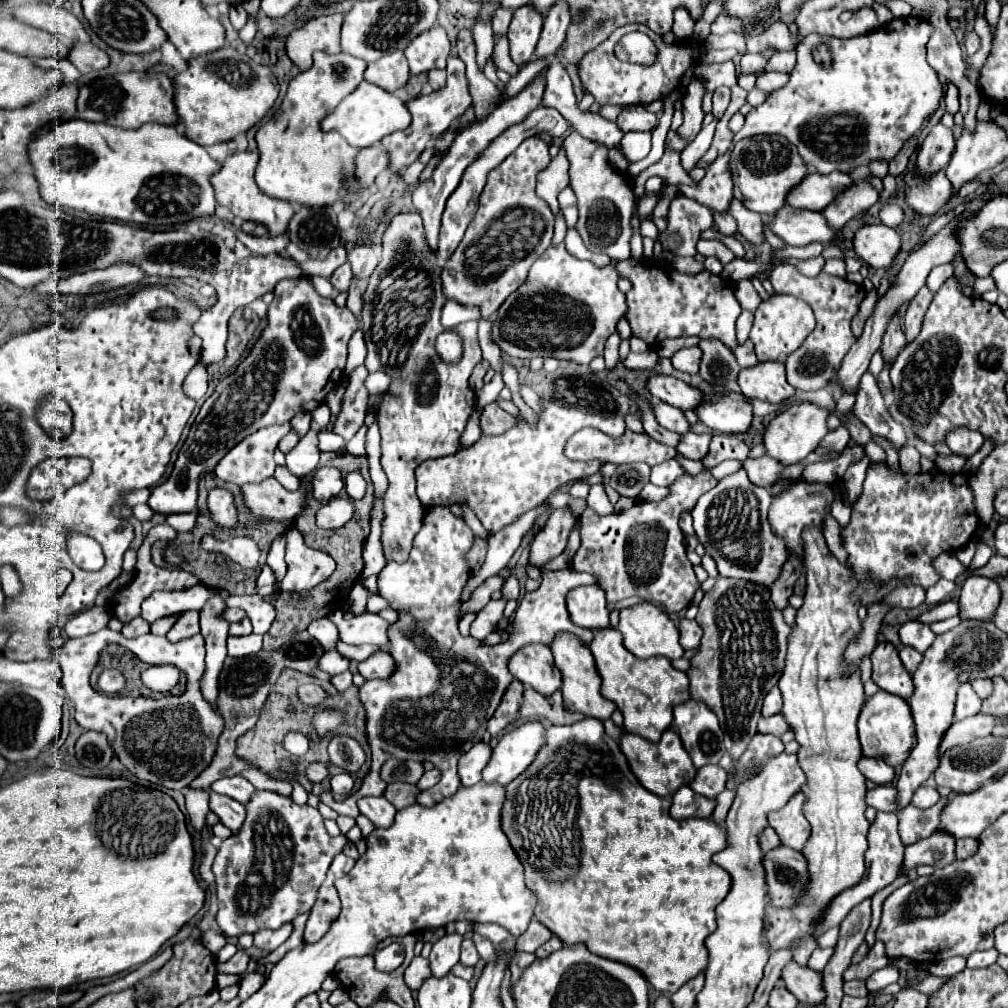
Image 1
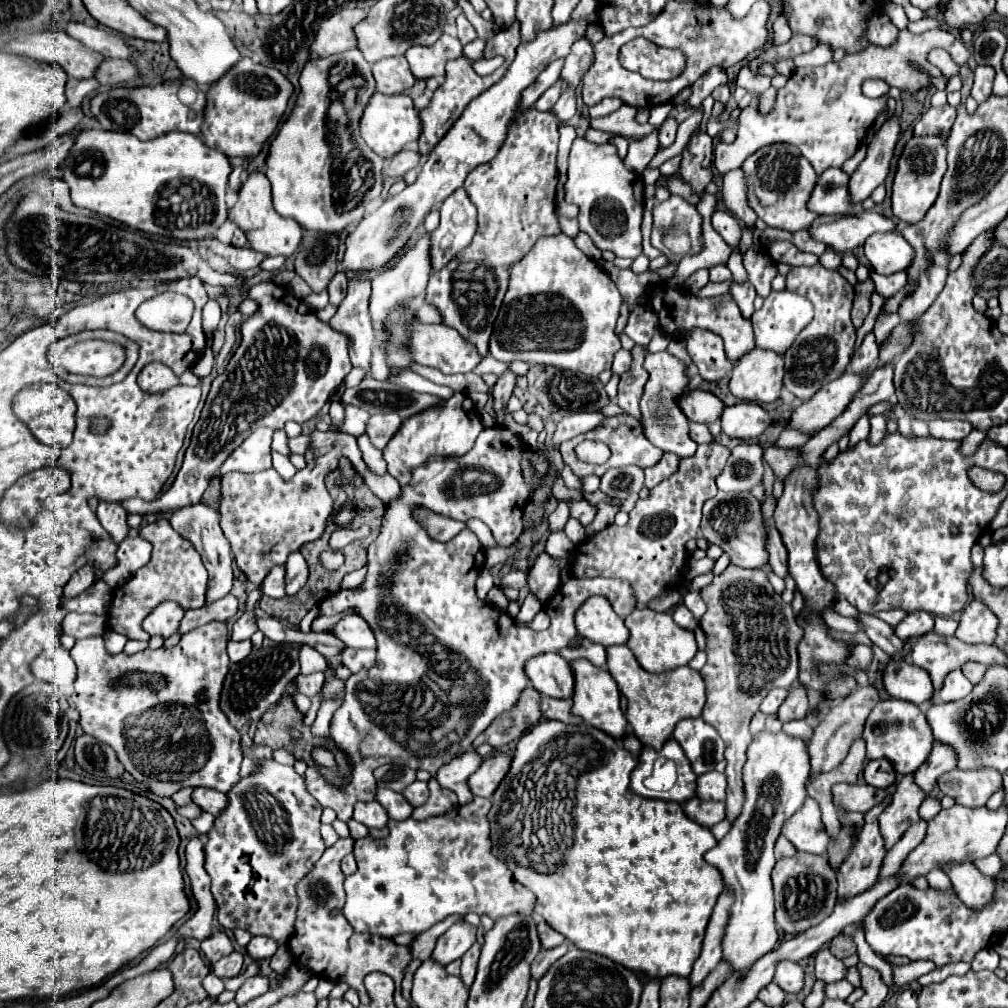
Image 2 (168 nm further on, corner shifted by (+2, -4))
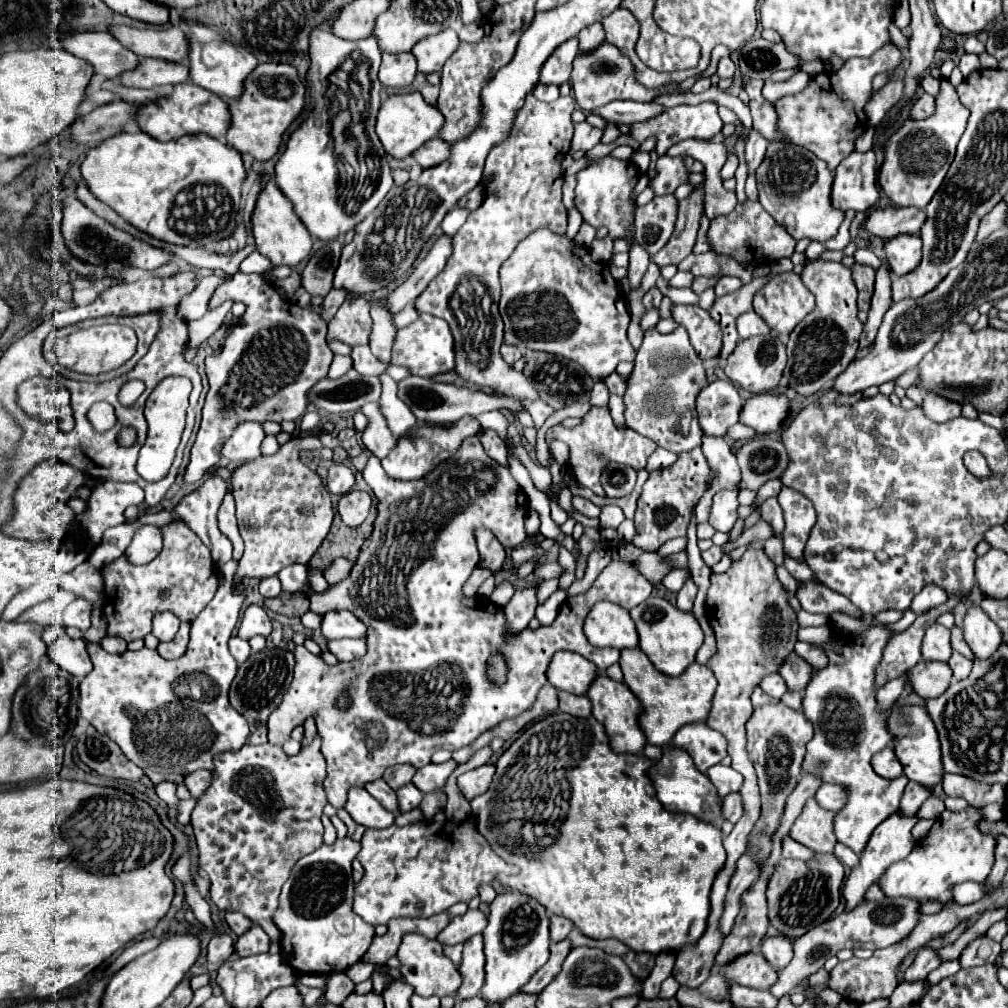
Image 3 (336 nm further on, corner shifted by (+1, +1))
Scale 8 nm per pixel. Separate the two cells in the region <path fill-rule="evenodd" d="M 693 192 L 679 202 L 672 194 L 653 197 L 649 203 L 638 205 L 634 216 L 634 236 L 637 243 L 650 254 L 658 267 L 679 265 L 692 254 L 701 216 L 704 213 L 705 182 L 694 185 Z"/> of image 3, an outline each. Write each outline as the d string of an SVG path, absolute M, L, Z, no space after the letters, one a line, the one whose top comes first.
M705 182L694 185L693 192L678 202L678 217L673 236L651 259L658 267L679 265L692 254L701 216L704 213Z
M672 194L653 197L649 203L638 205L634 216L634 236L650 257L655 256L673 236L678 217L678 201Z

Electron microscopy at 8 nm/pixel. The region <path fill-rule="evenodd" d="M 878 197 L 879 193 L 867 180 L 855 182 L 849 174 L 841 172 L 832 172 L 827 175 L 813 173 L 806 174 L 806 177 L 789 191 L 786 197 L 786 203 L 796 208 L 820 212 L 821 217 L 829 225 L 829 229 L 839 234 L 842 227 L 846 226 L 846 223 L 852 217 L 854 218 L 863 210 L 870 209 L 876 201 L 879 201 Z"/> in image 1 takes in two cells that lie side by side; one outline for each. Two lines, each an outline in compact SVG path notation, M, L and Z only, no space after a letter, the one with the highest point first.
M847 173L806 174L806 177L789 191L786 203L796 208L820 212L853 184L855 181Z
M859 180L847 191L837 195L826 208L820 210L821 217L825 219L830 230L839 234L852 217L870 209L876 201L879 201L878 197L879 193L867 180Z

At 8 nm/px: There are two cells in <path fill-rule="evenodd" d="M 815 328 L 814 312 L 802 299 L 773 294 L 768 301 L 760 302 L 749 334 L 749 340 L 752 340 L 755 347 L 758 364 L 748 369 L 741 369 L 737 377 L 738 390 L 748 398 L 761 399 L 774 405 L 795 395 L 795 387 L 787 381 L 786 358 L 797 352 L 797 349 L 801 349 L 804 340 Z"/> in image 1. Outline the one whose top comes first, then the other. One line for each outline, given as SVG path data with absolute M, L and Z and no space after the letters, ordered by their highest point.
M773 294L768 301L760 302L754 314L749 340L752 340L755 347L758 362L785 363L788 356L797 352L797 349L801 349L804 340L813 333L815 328L816 320L810 305L790 295Z
M780 361L758 362L754 367L741 369L737 385L746 397L774 405L790 399L796 392L787 381L785 363Z

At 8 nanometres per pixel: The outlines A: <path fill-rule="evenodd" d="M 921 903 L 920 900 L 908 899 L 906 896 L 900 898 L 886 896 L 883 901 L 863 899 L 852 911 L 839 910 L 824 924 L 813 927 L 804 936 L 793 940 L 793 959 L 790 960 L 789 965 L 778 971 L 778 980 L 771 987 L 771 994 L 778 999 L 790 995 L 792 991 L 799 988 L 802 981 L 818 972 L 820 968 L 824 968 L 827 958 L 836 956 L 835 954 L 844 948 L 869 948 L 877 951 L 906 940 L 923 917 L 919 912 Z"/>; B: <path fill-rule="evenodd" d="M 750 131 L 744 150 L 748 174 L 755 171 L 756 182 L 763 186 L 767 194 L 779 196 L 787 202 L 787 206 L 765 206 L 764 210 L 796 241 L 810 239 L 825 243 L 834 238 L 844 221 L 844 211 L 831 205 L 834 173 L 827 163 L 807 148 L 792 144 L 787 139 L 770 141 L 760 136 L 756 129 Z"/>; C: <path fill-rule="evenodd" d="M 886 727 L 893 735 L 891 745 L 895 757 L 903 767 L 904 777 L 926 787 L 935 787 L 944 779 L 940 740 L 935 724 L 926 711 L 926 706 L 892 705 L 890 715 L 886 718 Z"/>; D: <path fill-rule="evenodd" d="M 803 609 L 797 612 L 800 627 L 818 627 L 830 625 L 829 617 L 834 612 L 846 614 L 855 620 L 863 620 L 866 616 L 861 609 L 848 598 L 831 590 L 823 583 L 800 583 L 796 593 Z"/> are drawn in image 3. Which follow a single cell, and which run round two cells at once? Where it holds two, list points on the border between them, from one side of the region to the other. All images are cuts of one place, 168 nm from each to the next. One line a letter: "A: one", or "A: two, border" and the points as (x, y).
A: one
B: two, border (770, 141), (763, 156), (755, 171)
C: one
D: two, border (801, 609), (821, 613), (827, 617)

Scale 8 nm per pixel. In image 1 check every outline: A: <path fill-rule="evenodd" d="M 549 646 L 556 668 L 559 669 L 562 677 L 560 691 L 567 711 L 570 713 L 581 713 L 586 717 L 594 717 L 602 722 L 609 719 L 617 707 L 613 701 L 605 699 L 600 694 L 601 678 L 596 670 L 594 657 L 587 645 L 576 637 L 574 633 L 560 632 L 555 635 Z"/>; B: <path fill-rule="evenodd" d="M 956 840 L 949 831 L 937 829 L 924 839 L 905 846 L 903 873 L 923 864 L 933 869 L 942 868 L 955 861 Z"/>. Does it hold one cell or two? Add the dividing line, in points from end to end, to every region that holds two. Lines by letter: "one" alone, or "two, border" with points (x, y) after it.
A: one
B: one

